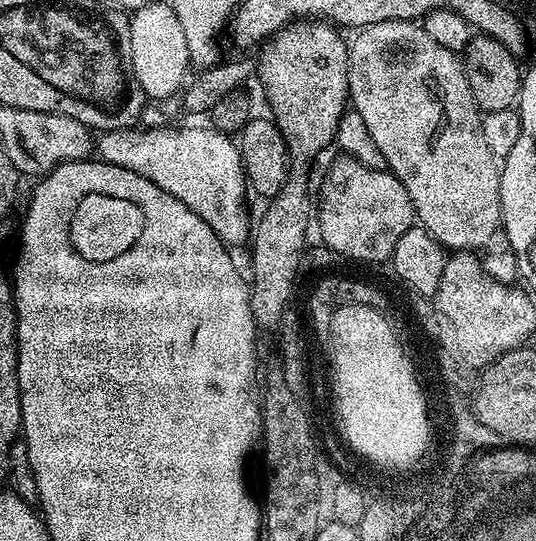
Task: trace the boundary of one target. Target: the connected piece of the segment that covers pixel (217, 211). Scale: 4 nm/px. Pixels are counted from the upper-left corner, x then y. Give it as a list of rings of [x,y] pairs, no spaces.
[[[131,127],[101,132],[96,139],[97,156],[105,163],[118,165],[152,180],[160,189],[177,197],[197,213],[230,247],[249,238],[252,220],[248,217],[247,175],[239,146],[231,136],[205,127]]]

